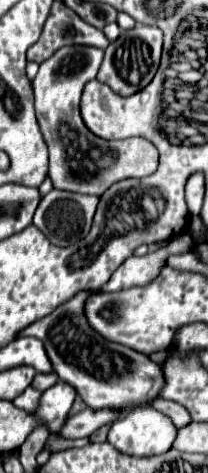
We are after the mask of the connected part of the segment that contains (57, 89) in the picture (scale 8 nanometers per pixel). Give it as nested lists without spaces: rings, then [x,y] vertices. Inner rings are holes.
[[[58,49],[48,61],[40,63],[38,75],[32,81],[38,125],[42,129],[44,141],[50,151],[48,175],[54,187],[100,197],[108,187],[112,187],[114,183],[122,179],[152,175],[158,169],[160,155],[158,155],[158,149],[150,141],[142,137],[132,137],[132,139],[122,139],[122,141],[104,141],[86,129],[80,117],[80,95],[82,95],[84,85],[96,79],[100,63],[88,63],[86,59],[82,59],[82,55],[78,55],[76,59],[78,63],[70,63],[74,61],[70,59],[72,49],[68,51],[70,55],[62,51],[62,59],[60,59],[60,51],[62,49]],[[66,57],[68,57],[68,63],[64,63]]]

